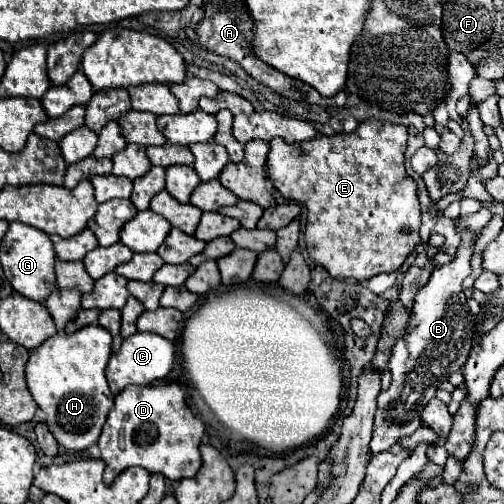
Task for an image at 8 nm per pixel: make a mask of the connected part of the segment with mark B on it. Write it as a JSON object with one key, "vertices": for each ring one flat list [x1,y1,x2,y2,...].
{"vertices":[[464,226,462,230,464,236,456,258,432,270,428,284,422,286,414,298,410,324,404,336,398,338,392,346,392,354,388,360,392,384,386,392,380,392,378,396,378,410,370,440,372,456,390,450,390,446,394,446,402,436,410,436,416,428,422,426,422,408,426,406,426,402,430,402,430,398,434,398,438,386,448,380,452,372,458,372,466,364,472,350,474,316,466,306,466,298,462,298,462,282,470,274,474,230]]}

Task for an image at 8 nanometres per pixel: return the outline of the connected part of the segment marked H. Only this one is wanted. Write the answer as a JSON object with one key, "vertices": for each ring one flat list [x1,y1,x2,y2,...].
{"vertices":[[94,324,84,326,74,334,58,332,30,352,26,362,28,390,38,408,46,414,48,430,54,434,58,444,68,450,86,450,92,446,114,406,114,396,104,376,104,368,112,354,110,346,110,332]]}

